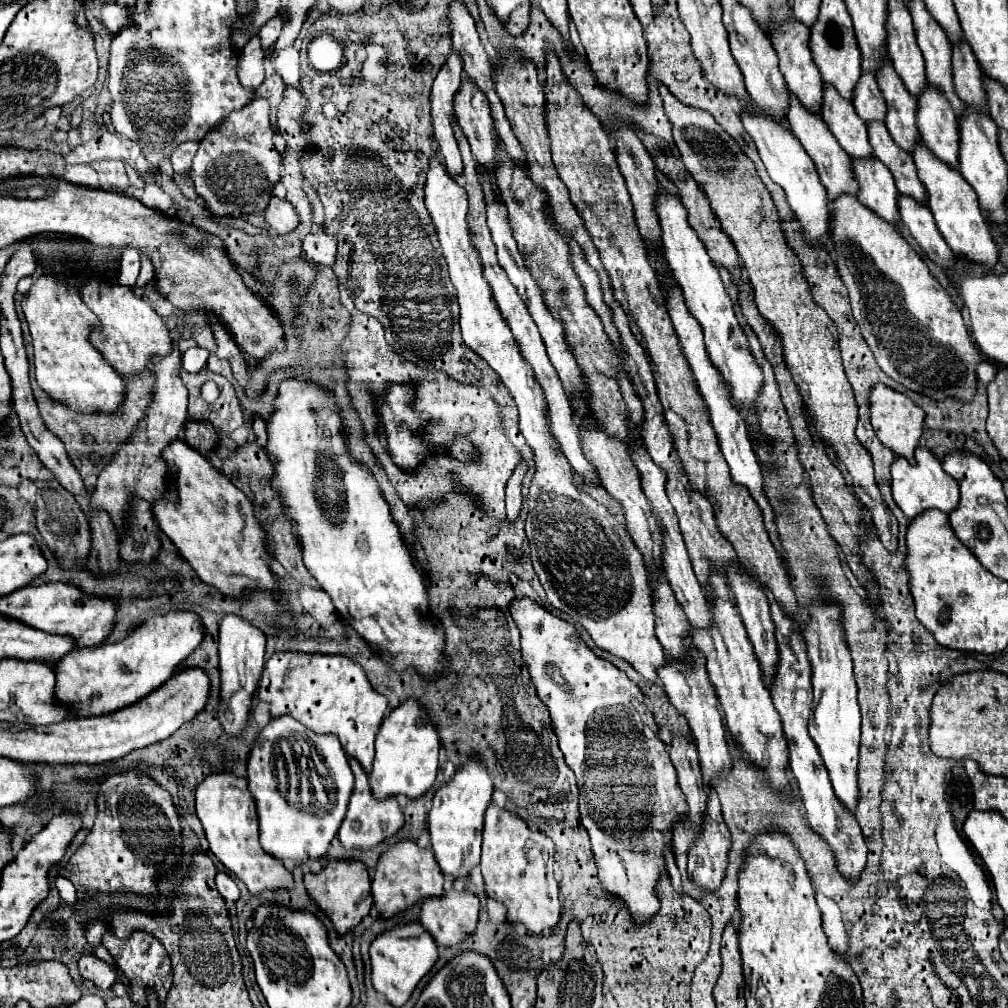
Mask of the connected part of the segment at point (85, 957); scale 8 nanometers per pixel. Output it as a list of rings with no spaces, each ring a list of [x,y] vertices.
[[[83,953],[79,957],[79,973],[83,979],[93,981],[95,987],[101,991],[109,991],[117,979],[115,971],[107,963],[103,963],[101,959],[97,959],[95,955],[89,955],[89,953]]]

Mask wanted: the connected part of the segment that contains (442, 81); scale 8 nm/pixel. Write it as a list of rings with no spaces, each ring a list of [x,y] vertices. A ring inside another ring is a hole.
[[[451,53],[443,69],[437,73],[433,91],[431,91],[431,119],[435,127],[435,139],[441,147],[443,163],[451,177],[461,177],[463,163],[457,147],[457,139],[453,133],[453,121],[455,121],[455,109],[453,101],[455,95],[461,89],[463,81],[463,61],[459,61],[459,53]]]

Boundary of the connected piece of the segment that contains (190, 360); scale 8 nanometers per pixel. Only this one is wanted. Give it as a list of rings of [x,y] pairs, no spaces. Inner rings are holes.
[[[201,347],[187,349],[183,353],[183,369],[189,373],[199,373],[207,367],[207,357],[209,357],[207,349],[201,349]]]

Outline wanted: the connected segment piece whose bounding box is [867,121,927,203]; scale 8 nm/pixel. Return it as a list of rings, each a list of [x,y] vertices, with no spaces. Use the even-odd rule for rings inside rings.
[[[871,121],[867,123],[869,131],[869,143],[873,147],[873,155],[879,157],[885,167],[891,171],[895,185],[901,195],[909,195],[919,203],[925,203],[925,187],[917,177],[917,169],[913,163],[911,153],[907,155],[905,149],[901,149],[889,135],[883,121]]]

